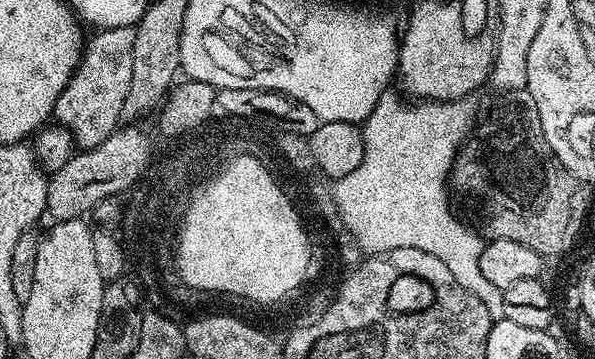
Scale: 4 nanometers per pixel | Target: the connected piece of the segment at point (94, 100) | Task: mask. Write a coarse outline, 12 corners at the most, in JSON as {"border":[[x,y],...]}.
{"border":[[132,26],[99,29],[53,121],[92,150],[119,129]]}

